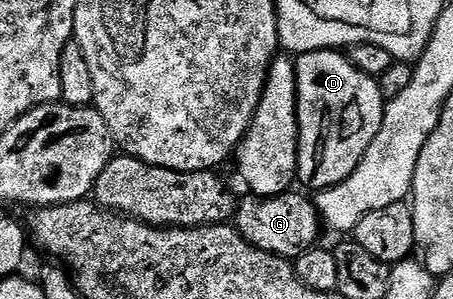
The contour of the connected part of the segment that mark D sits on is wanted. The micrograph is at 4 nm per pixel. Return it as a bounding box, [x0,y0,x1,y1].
[296,49,387,191]

